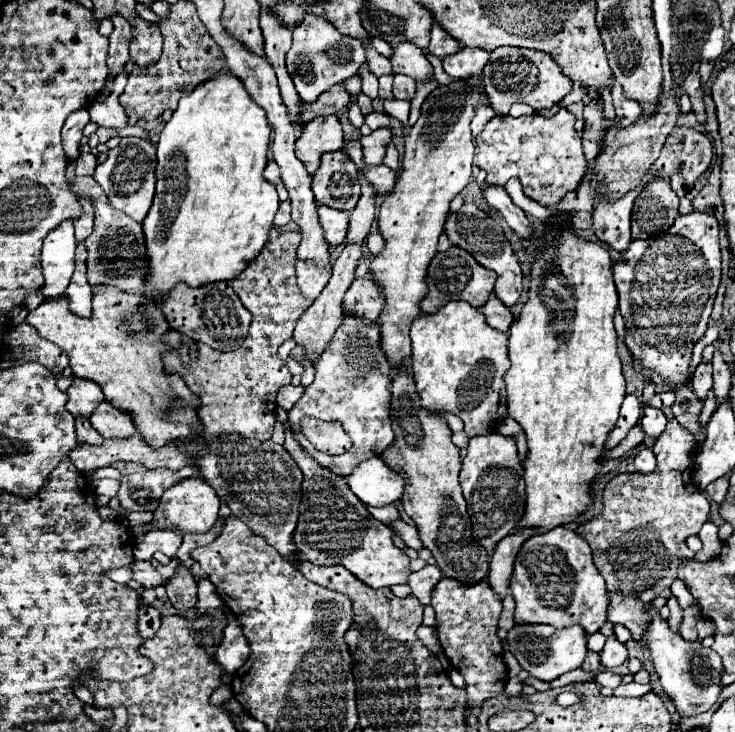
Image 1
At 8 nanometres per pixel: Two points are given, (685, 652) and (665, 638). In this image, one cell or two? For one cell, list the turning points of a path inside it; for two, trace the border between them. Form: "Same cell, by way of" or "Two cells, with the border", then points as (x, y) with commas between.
Same cell, by way of (674, 652)

